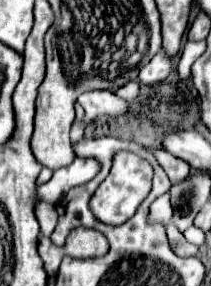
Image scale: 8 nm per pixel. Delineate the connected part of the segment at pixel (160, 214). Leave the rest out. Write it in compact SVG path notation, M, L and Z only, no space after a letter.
M160 195L152 205L150 205L150 213L148 213L148 221L150 223L160 223L166 225L172 217L172 207L170 207L170 195Z

